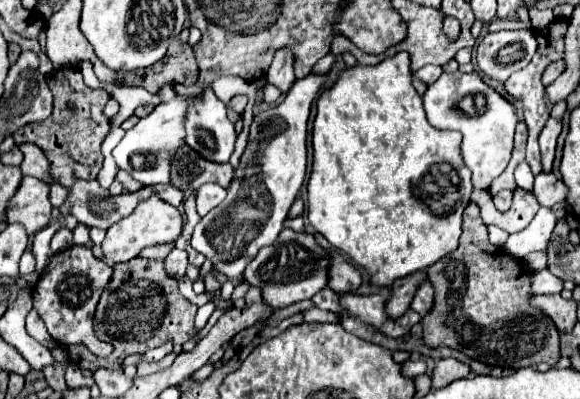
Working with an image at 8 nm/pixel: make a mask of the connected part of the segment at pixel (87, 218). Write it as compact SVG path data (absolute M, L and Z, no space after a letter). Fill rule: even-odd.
M94 179L94 181L76 181L74 187L68 189L68 201L72 203L72 215L80 223L84 223L88 227L100 227L100 229L108 229L112 223L118 223L120 219L128 217L140 201L144 201L144 199L148 199L152 195L158 195L162 201L166 201L166 203L170 203L174 207L180 207L185 199L182 197L182 191L174 189L172 185L156 185L156 187L152 185L152 187L144 187L144 189L136 191L136 193L124 191L120 195L110 195L110 191L100 187L100 183Z

